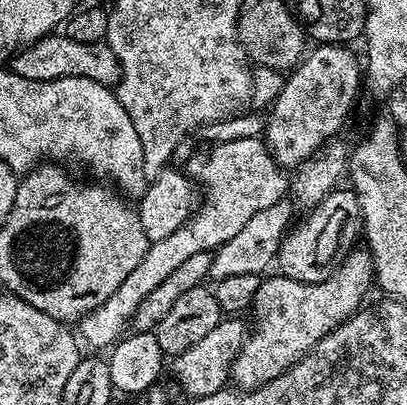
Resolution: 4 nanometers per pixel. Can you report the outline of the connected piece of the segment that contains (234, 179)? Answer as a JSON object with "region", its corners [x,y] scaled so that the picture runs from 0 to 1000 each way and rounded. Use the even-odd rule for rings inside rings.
{"region":[[[639,336],[582,338],[575,348],[553,348],[545,358],[528,360],[514,388],[477,402],[469,437],[489,467],[494,454],[494,467],[504,474],[504,499],[496,506],[491,499],[477,514],[450,560],[440,560],[440,570],[410,580],[410,590],[373,598],[351,649],[342,649],[342,659],[332,659],[332,669],[322,669],[322,679],[312,679],[312,689],[292,699],[283,728],[273,728],[263,748],[233,758],[233,768],[199,785],[194,832],[211,854],[219,849],[229,859],[221,864],[265,864],[285,852],[310,830],[307,793],[317,798],[329,790],[334,763],[351,738],[359,738],[400,689],[447,657],[469,630],[491,622],[523,625],[541,615],[548,600],[558,600],[558,590],[597,570],[597,558],[614,546],[617,531],[636,531],[636,521],[666,511],[666,501],[703,494],[715,467],[703,420],[683,407],[661,373],[661,360]]]}

